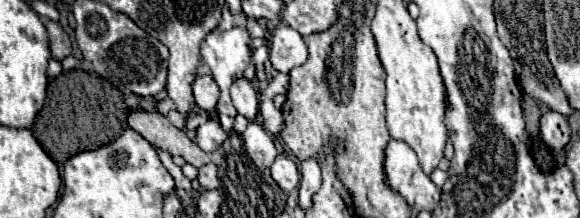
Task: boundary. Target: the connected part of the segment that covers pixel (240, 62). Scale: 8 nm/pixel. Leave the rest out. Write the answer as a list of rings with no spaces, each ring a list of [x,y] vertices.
[[[235,26],[223,34],[211,32],[201,48],[203,62],[211,68],[213,78],[221,90],[221,98],[217,102],[217,112],[227,116],[237,116],[235,106],[229,96],[229,88],[235,78],[243,76],[245,68],[251,62],[251,36],[245,26]]]

